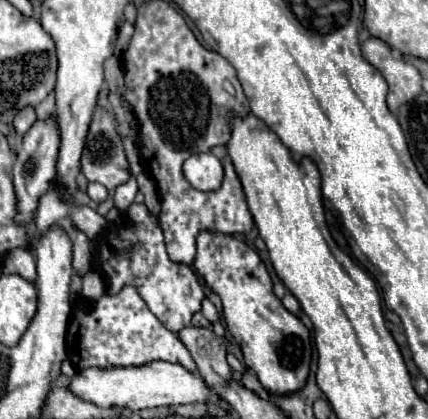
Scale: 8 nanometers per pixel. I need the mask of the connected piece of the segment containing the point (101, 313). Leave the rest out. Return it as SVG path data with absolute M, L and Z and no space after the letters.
M125 285L117 295L103 295L95 305L79 301L73 307L73 319L67 333L67 353L75 369L167 361L183 365L191 373L199 373L189 349L149 311L133 285Z

